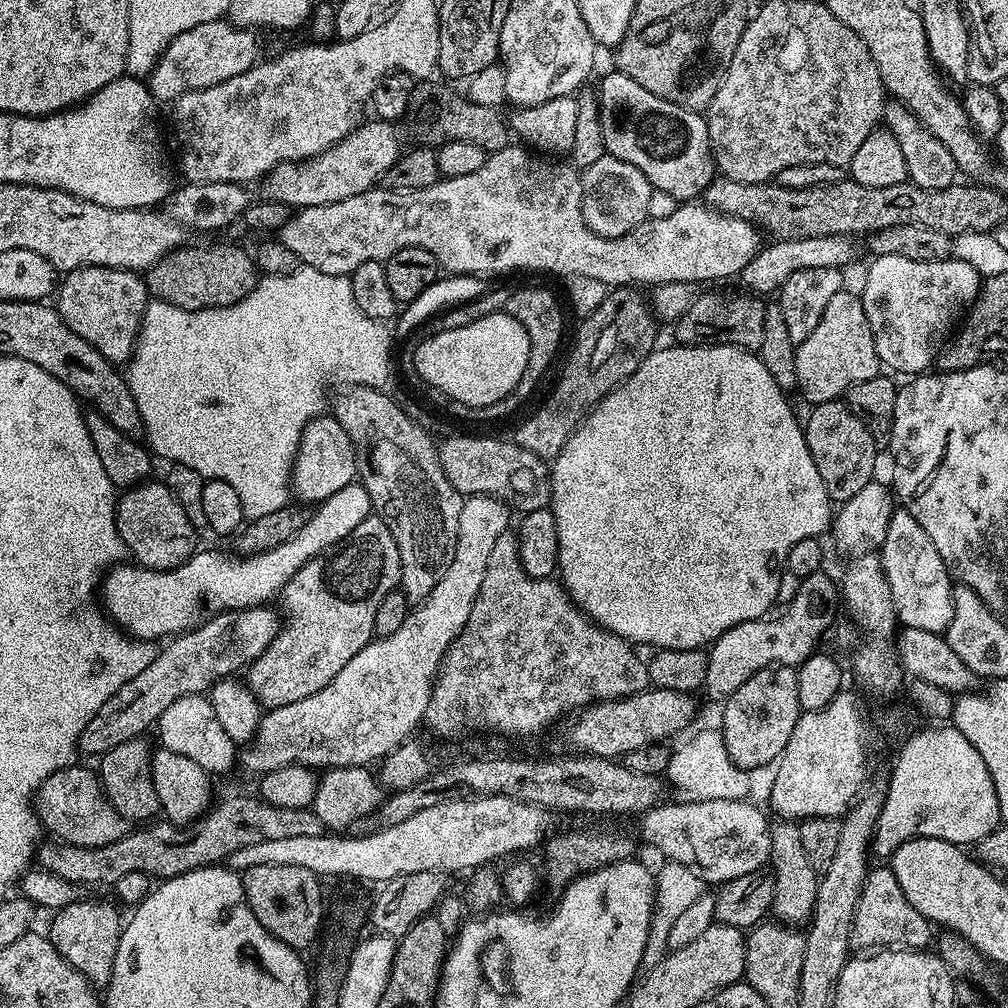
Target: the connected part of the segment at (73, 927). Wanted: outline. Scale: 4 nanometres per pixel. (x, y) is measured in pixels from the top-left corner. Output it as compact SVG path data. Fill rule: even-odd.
M81 898L55 913L46 935L53 946L66 958L74 970L78 970L93 986L106 986L114 970L114 954L118 954L118 942L122 931L122 916L108 904L98 900Z

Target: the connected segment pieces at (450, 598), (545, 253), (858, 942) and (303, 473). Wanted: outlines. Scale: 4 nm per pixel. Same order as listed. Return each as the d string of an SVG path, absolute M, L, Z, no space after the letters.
M491 494L470 496L465 499L462 510L458 514L458 538L456 539L454 558L450 562L446 574L442 574L438 586L434 586L434 590L430 590L428 597L426 597L421 604L415 605L415 607L409 611L408 617L402 622L402 626L398 627L398 630L395 630L389 636L369 640L367 646L362 650L358 650L358 654L354 654L354 658L350 658L350 662L346 662L346 666L342 666L342 670L338 670L338 674L329 684L322 686L322 690L318 690L318 694L314 694L310 698L302 698L302 702L290 702L290 706L282 706L281 708L273 708L265 711L260 717L260 725L256 730L254 739L242 752L242 762L244 758L244 764L250 771L256 772L255 774L277 772L280 768L288 768L292 764L302 764L305 766L317 766L316 764L321 764L321 769L324 770L330 768L363 768L365 766L375 765L377 762L383 760L389 752L395 750L398 745L405 743L405 741L411 737L408 735L415 730L416 723L419 725L421 721L423 721L424 711L430 702L432 684L436 680L436 673L440 670L440 664L444 660L446 650L454 642L454 638L460 633L462 626L466 626L466 618L470 618L470 610L478 598L478 590L482 586L482 578L486 574L486 562L490 559L494 542L502 533L509 531L510 524L508 524L507 507L509 508L509 505L505 503L503 499Z
M524 146L519 147L497 148L485 159L481 168L474 170L474 174L462 174L458 178L441 178L436 183L425 188L397 190L377 186L368 189L362 194L354 194L354 198L346 198L342 202L330 202L326 206L310 206L309 208L299 209L288 220L286 226L280 229L278 239L290 250L294 250L294 254L300 260L301 265L314 270L322 270L322 274L334 274L335 276L348 276L355 268L362 266L362 262L370 262L371 260L383 262L403 248L421 248L422 250L430 250L430 254L434 254L437 264L440 265L445 273L457 276L489 278L488 276L496 276L499 272L512 272L515 268L533 268L536 272L553 272L554 275L563 276L563 278L586 275L589 278L596 278L607 286L637 286L636 284L649 284L649 286L657 284L686 284L692 286L695 285L695 280L724 280L727 276L736 278L739 277L746 264L754 258L756 252L762 247L761 233L758 231L757 225L753 224L752 221L745 220L743 216L730 216L726 212L718 212L715 208L705 206L700 202L681 203L666 218L644 220L637 228L630 230L625 236L602 238L590 231L582 218L579 175L567 163L565 163L566 165L555 164L552 161L555 159L533 154Z
M873 867L862 886L854 922L850 930L850 942L856 950L884 950L889 946L899 946L904 950L924 950L933 943L933 925L906 899L898 878L894 878L891 867Z
M316 414L303 425L300 434L300 443L297 444L295 453L290 461L290 488L300 500L305 500L309 506L315 506L321 500L330 498L342 486L353 483L357 479L356 455L354 446L342 430L342 426L331 414L320 416Z

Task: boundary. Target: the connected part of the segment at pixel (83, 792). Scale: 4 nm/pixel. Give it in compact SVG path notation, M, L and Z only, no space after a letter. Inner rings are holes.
M57 768L43 777L34 797L34 811L45 829L53 832L57 841L77 844L83 848L110 846L118 838L128 835L129 821L118 814L100 787L100 777L88 768Z

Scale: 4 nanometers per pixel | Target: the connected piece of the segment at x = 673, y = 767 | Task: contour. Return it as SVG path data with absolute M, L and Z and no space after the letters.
M715 727L696 732L669 758L666 780L676 787L681 801L685 800L743 800L749 794L748 776L745 769L737 766L726 750L724 733Z

